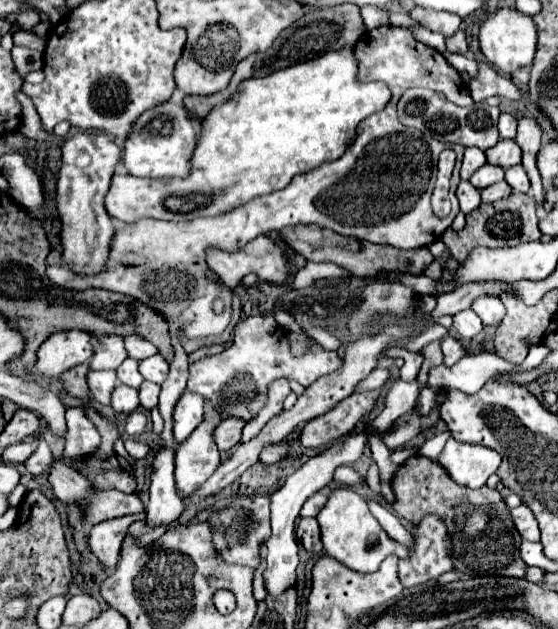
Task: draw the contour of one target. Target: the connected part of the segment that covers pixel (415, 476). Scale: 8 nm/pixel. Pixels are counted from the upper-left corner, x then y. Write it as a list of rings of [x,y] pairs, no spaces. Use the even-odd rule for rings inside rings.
[[[412,456],[398,466],[392,478],[392,490],[396,494],[394,510],[408,522],[416,524],[424,514],[438,514],[448,526],[448,534],[454,540],[454,568],[468,578],[474,576],[514,576],[524,578],[526,564],[520,560],[520,534],[512,524],[510,510],[504,504],[498,490],[482,486],[470,490],[450,482],[450,476],[442,466],[424,456]]]

